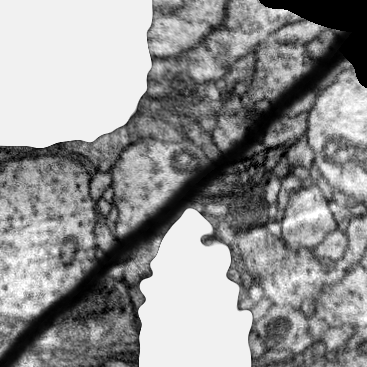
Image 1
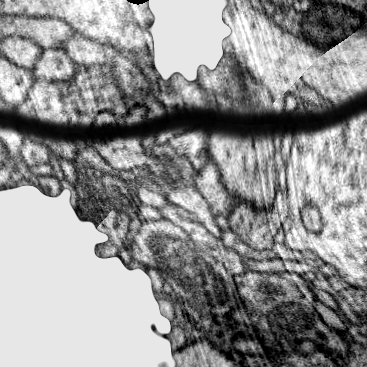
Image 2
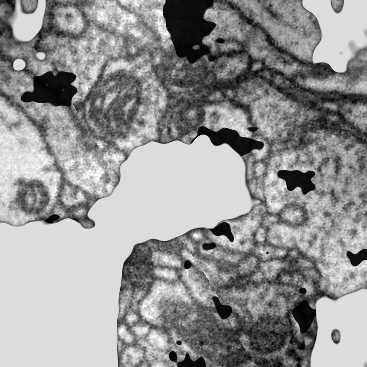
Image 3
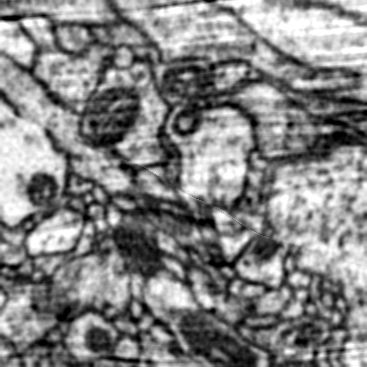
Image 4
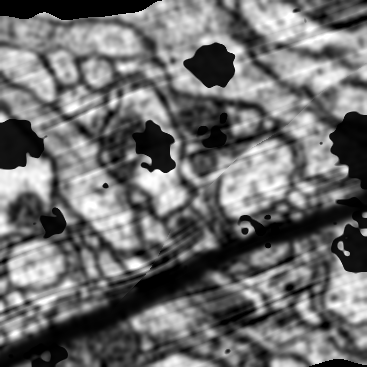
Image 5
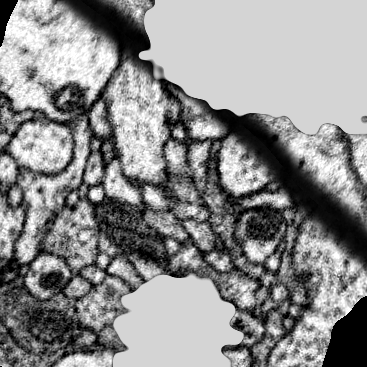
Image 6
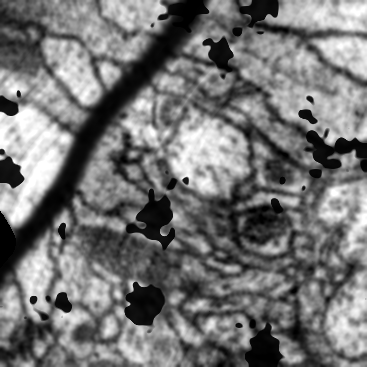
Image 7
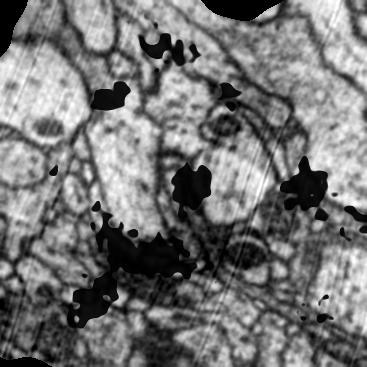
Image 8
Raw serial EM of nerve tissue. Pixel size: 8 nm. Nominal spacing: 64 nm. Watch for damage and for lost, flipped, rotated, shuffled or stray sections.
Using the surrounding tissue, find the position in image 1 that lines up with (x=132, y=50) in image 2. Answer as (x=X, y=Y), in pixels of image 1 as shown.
(x=247, y=37)

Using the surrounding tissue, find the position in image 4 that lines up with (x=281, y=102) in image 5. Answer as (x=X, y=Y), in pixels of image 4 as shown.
(x=267, y=57)

